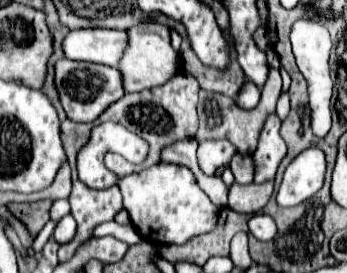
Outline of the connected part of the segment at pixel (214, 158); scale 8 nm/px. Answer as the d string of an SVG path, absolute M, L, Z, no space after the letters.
M203 141L197 149L199 169L205 175L213 175L217 167L229 165L237 149L229 141Z

